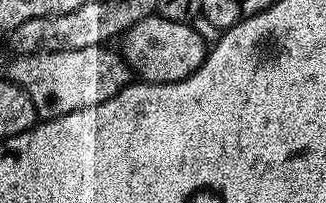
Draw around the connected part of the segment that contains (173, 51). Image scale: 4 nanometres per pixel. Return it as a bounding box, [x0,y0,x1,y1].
[119,16,207,82]

